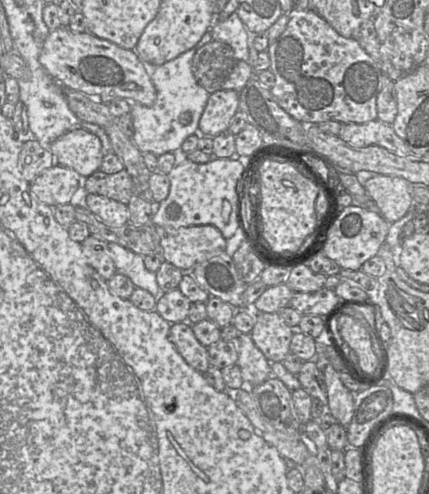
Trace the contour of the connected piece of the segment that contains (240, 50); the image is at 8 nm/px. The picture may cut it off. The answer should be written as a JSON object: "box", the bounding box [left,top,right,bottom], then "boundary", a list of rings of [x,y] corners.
{"box":[210,12,249,61],"boundary":[[[236,12],[223,21],[215,21],[214,15],[214,22],[211,25],[210,31],[213,40],[224,42],[233,49],[236,61],[248,61],[249,31]]]}

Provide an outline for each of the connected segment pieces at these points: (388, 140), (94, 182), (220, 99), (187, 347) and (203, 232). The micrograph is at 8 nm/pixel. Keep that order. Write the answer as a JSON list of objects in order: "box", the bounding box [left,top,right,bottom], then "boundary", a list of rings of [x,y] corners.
[{"box":[338,119,411,156],"boundary":[[[378,119],[364,124],[342,124],[338,136],[353,147],[376,145],[399,156],[411,154],[392,126]]]},{"box":[84,168,142,205],"boundary":[[[125,168],[114,174],[97,171],[85,178],[84,187],[86,193],[105,196],[126,205],[133,198],[142,196]]]},{"box":[198,89,239,138],"boundary":[[[220,89],[210,94],[198,124],[199,135],[214,138],[228,130],[238,110],[239,92]]]},{"box":[169,317,210,373],"boundary":[[[188,317],[183,322],[171,324],[169,339],[183,359],[195,370],[205,373],[210,364],[207,347],[196,338]]]},{"box":[155,225,226,272],"boundary":[[[213,225],[174,228],[155,226],[160,238],[165,261],[184,272],[211,256],[225,250],[226,240]]]}]

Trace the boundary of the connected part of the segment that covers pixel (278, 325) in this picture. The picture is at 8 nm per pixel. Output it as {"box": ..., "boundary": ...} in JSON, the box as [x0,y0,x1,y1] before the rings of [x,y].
{"box":[249,312,295,363],"boundary":[[[258,312],[256,323],[249,334],[258,349],[272,363],[282,362],[290,352],[295,330],[284,322],[278,312]]]}

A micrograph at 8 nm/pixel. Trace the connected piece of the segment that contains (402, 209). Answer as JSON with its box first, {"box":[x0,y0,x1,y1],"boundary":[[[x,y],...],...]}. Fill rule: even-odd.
{"box":[356,171,413,222],"boundary":[[[359,171],[356,176],[387,222],[401,219],[413,207],[411,184],[407,180],[370,171]]]}

